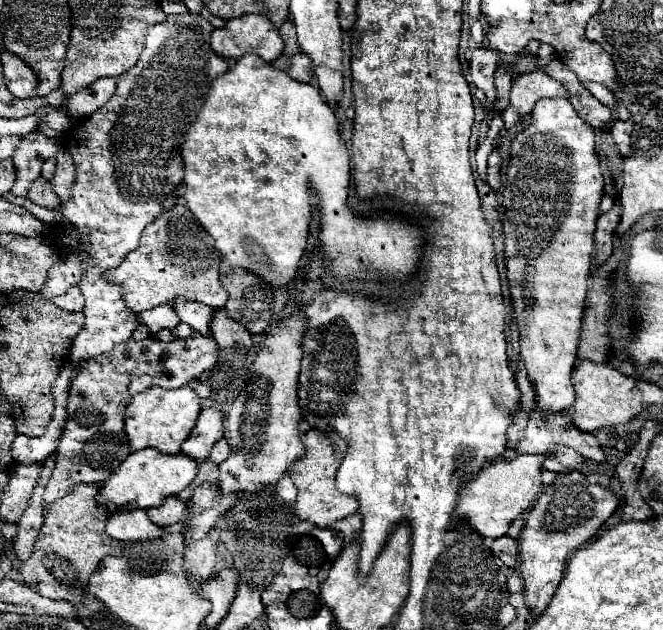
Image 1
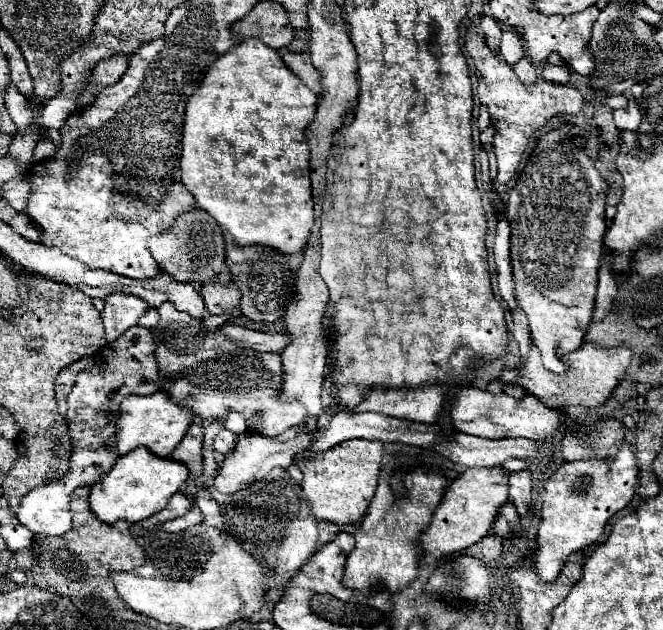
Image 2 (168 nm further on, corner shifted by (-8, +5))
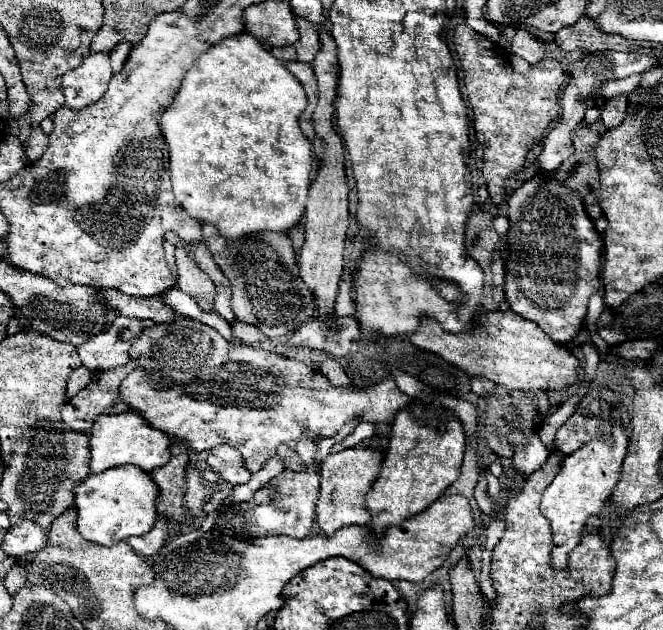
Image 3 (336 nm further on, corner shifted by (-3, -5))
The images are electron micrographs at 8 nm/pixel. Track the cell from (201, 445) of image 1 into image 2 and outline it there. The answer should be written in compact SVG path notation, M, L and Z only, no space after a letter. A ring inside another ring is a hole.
M190 424L184 440L176 446L176 450L168 456L190 470L190 478L198 478L202 474L202 438L204 430L200 424Z

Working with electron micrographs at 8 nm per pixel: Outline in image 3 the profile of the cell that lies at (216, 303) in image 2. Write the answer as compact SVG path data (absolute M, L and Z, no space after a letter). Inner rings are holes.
M177 246L175 250L175 258L177 258L177 288L189 294L201 306L203 312L213 312L215 284L203 270L199 270L197 264L193 264L193 260L181 246Z

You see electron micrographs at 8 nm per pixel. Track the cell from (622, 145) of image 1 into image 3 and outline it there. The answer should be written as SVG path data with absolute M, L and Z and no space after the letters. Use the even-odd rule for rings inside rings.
M617 96L617 98L609 98L603 112L601 112L601 120L603 126L609 128L617 128L621 124L621 120L625 120L627 114L627 98L625 96Z

